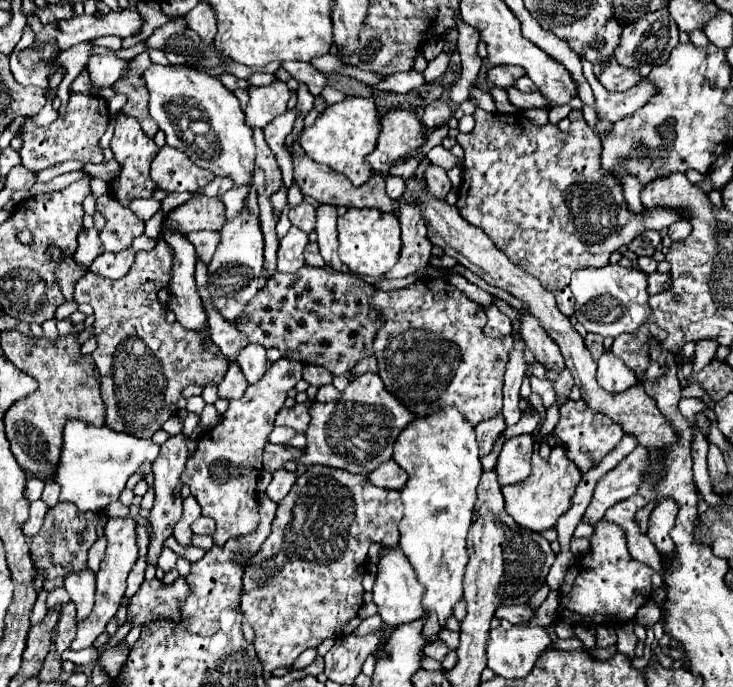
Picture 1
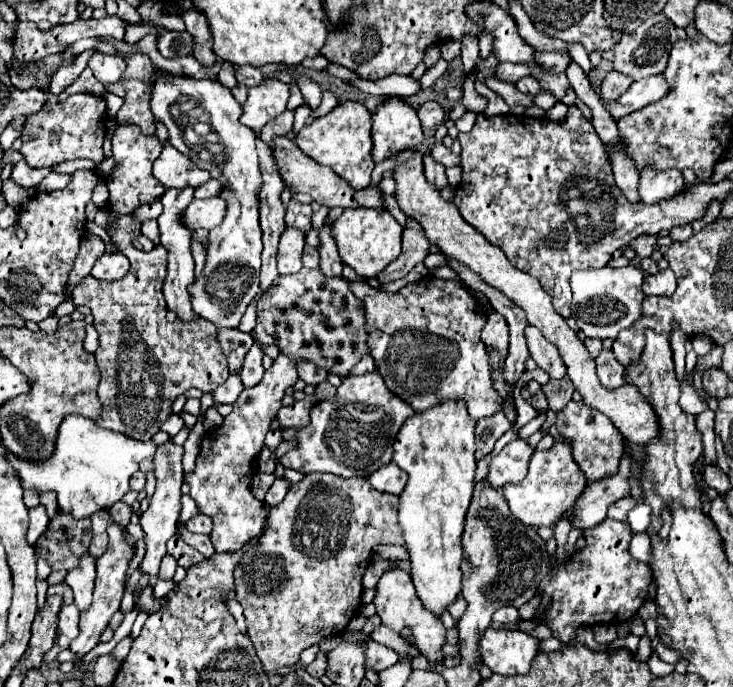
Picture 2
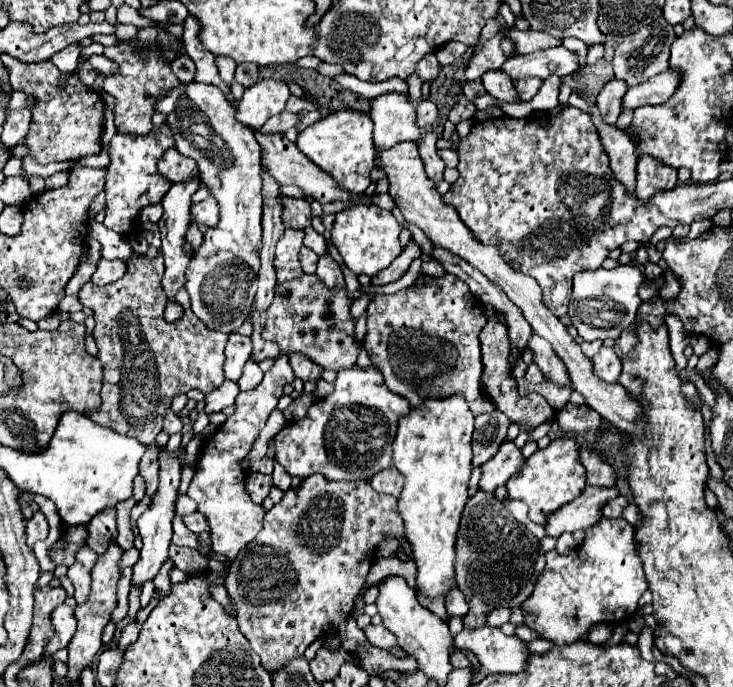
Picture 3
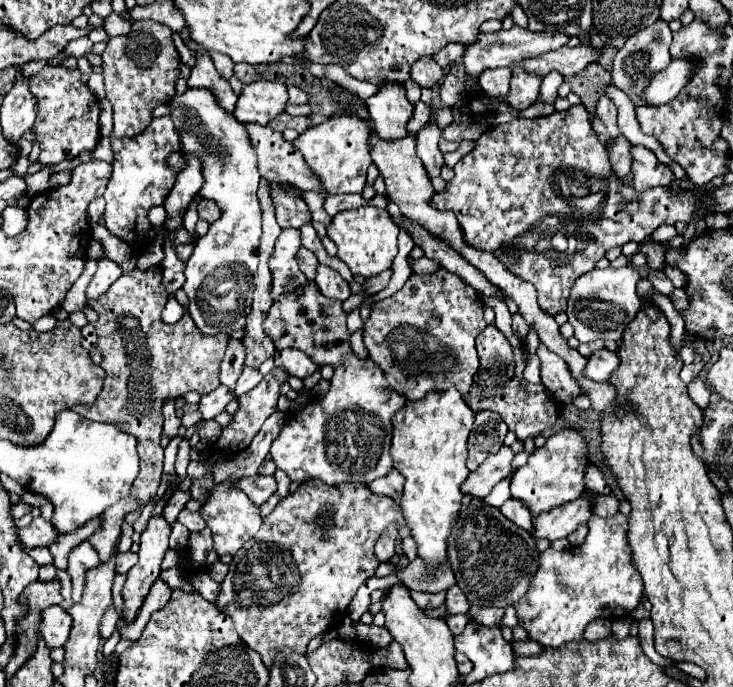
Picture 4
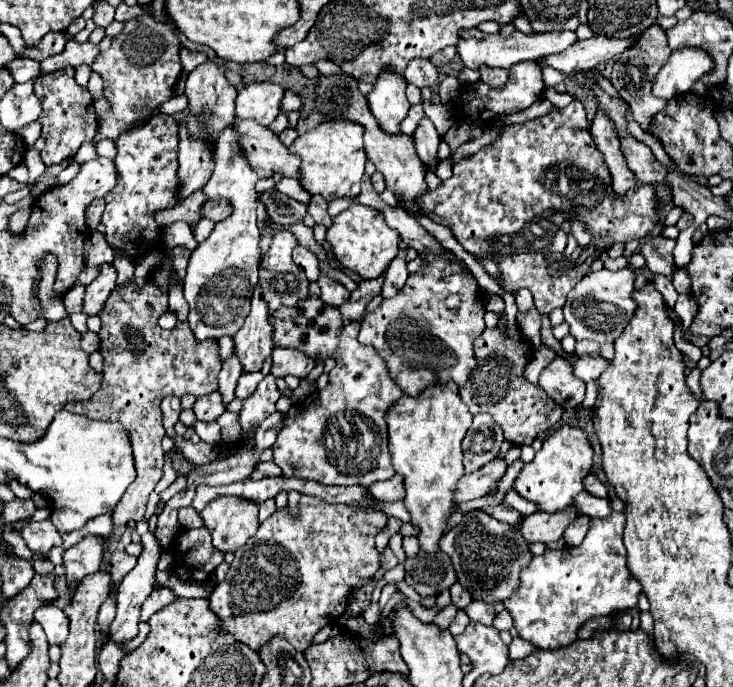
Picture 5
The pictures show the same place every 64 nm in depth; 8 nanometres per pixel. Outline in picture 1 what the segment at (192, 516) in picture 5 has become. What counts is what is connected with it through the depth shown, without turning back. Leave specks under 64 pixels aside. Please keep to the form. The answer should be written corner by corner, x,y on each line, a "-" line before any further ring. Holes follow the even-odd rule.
200,516
200,518
192,524
192,532
194,532
194,534
208,534
208,536
212,536
214,530
216,530
214,520
212,520
212,518
206,518
206,516

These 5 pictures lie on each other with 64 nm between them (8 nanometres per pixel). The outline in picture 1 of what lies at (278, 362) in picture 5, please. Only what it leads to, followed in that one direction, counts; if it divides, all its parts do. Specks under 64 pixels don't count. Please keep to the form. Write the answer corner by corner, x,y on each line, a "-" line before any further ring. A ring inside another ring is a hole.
312,364
304,366
302,378
304,378
308,384
312,384
312,386
324,386
324,384
330,384
330,382
332,382
332,374
330,374
326,368
322,368
322,366
312,366

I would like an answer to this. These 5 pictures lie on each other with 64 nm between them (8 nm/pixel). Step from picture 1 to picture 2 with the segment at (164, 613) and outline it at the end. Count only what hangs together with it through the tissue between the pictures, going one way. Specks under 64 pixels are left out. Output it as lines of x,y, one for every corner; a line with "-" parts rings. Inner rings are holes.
144,588
142,590
142,594
138,596
138,612
156,612
156,608
160,608
160,604
162,604
162,600
156,600
154,596
152,596
152,590
150,588

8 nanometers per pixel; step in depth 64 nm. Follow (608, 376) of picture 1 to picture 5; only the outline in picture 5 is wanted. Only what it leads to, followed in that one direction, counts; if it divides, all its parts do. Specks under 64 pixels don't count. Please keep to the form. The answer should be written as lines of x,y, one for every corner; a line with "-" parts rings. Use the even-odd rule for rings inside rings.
578,356
578,360
572,364
574,376
578,376
584,382
590,380
598,380
600,372
604,372
604,368
608,366
608,360
600,358
600,356

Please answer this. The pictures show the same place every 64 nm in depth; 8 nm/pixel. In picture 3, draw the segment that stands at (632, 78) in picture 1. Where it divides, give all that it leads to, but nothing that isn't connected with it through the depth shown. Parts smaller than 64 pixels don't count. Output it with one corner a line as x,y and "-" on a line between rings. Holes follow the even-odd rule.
610,80
604,88
602,88
602,92
598,94
598,110
600,110
600,114
604,116
602,120
606,122
606,124
610,124
610,126
614,126
616,124
616,118
618,118
618,114
620,114
620,110
622,110
622,96
624,96
624,92
626,92
626,84
622,82
622,80

